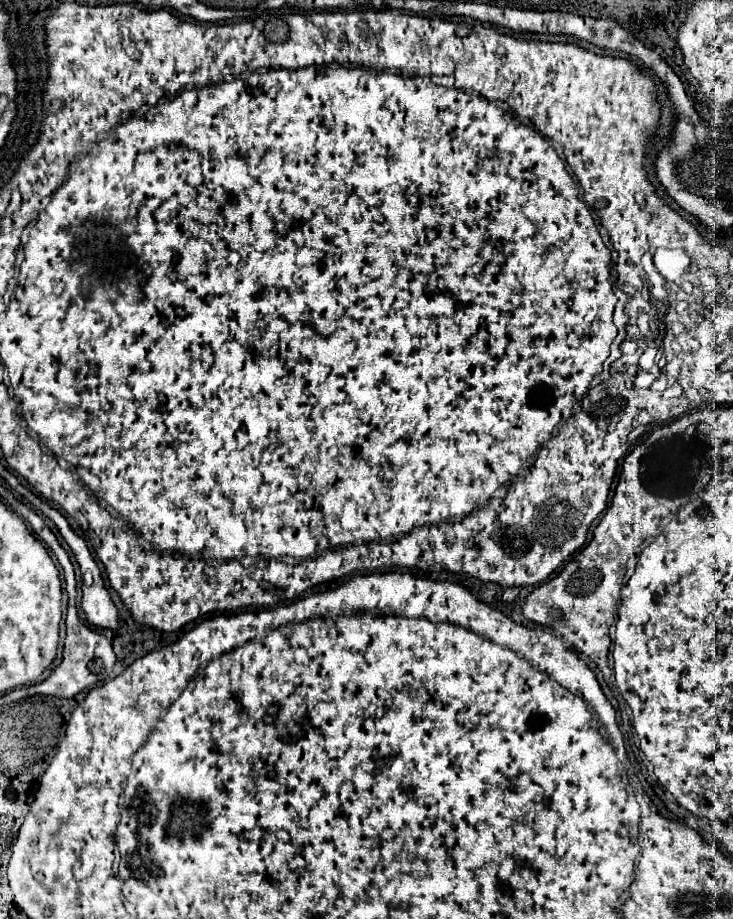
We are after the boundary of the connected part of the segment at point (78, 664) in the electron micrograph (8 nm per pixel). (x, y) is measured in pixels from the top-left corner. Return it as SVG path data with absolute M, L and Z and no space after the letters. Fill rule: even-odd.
M43 526L43 528L35 528L35 536L39 540L43 540L47 546L51 546L51 550L55 552L61 568L63 568L63 576L65 576L65 588L69 592L69 610L67 610L67 636L65 636L65 646L63 646L63 662L53 670L53 674L43 680L41 684L35 684L35 686L27 686L27 696L57 696L57 698L73 698L77 696L79 692L83 690L89 690L93 686L99 686L103 684L111 670L113 670L113 664L115 664L115 654L113 654L113 646L111 642L95 632L93 628L85 626L81 622L77 608L75 608L75 600L77 600L77 590L75 590L75 572L73 572L73 564L67 556L67 552L63 550L63 546L59 544L59 540L55 538L55 534ZM91 664L97 664L97 666L91 666Z

